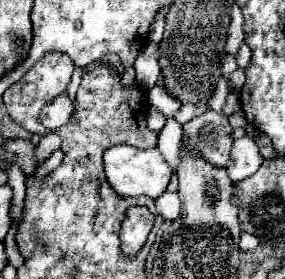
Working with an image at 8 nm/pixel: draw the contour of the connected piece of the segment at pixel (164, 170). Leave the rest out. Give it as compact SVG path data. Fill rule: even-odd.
M114 145L104 151L104 167L106 167L106 179L112 185L112 189L120 197L138 197L148 195L152 199L160 197L166 191L166 185L170 181L172 169L160 155L156 147L152 149L136 149L130 145Z

